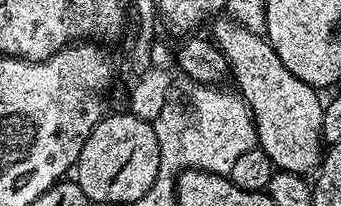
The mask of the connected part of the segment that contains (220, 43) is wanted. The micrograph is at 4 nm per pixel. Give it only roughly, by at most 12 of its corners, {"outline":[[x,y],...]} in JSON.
{"outline":[[216,18],[210,38],[278,170],[310,176],[325,103],[262,34]]}

